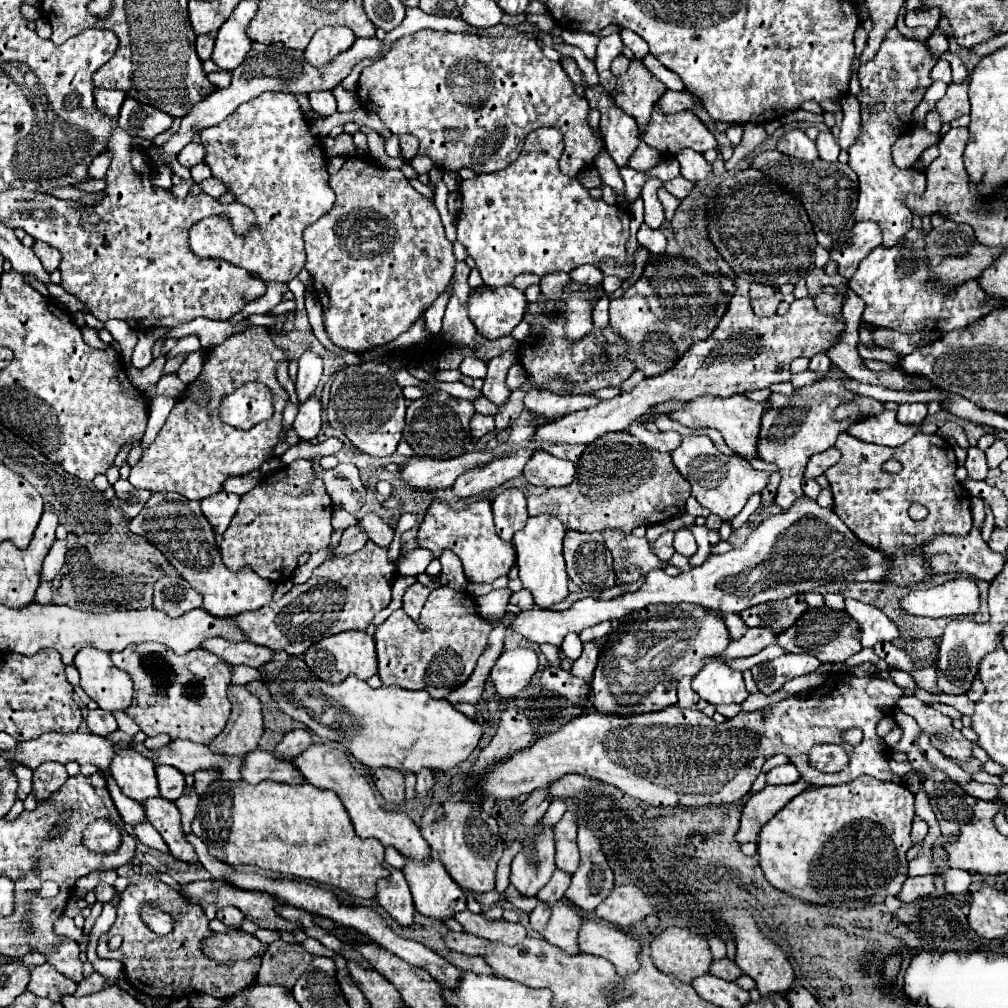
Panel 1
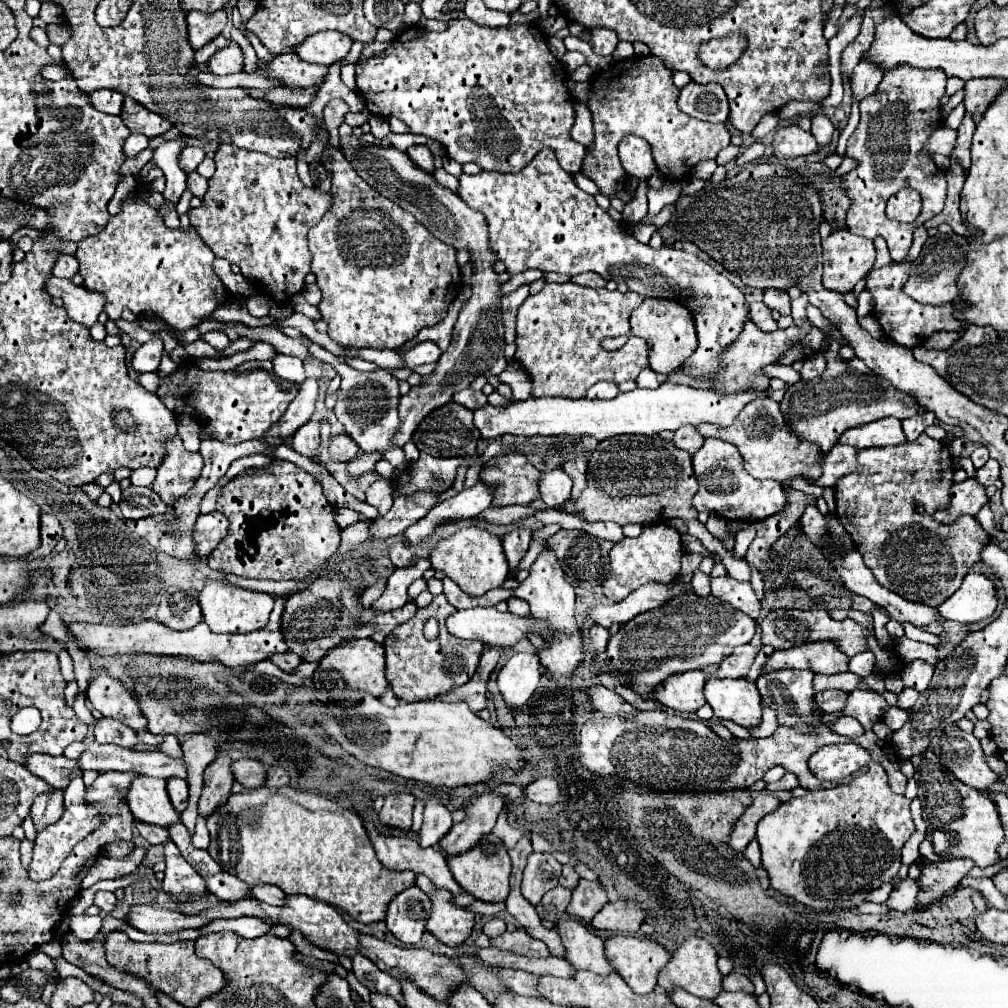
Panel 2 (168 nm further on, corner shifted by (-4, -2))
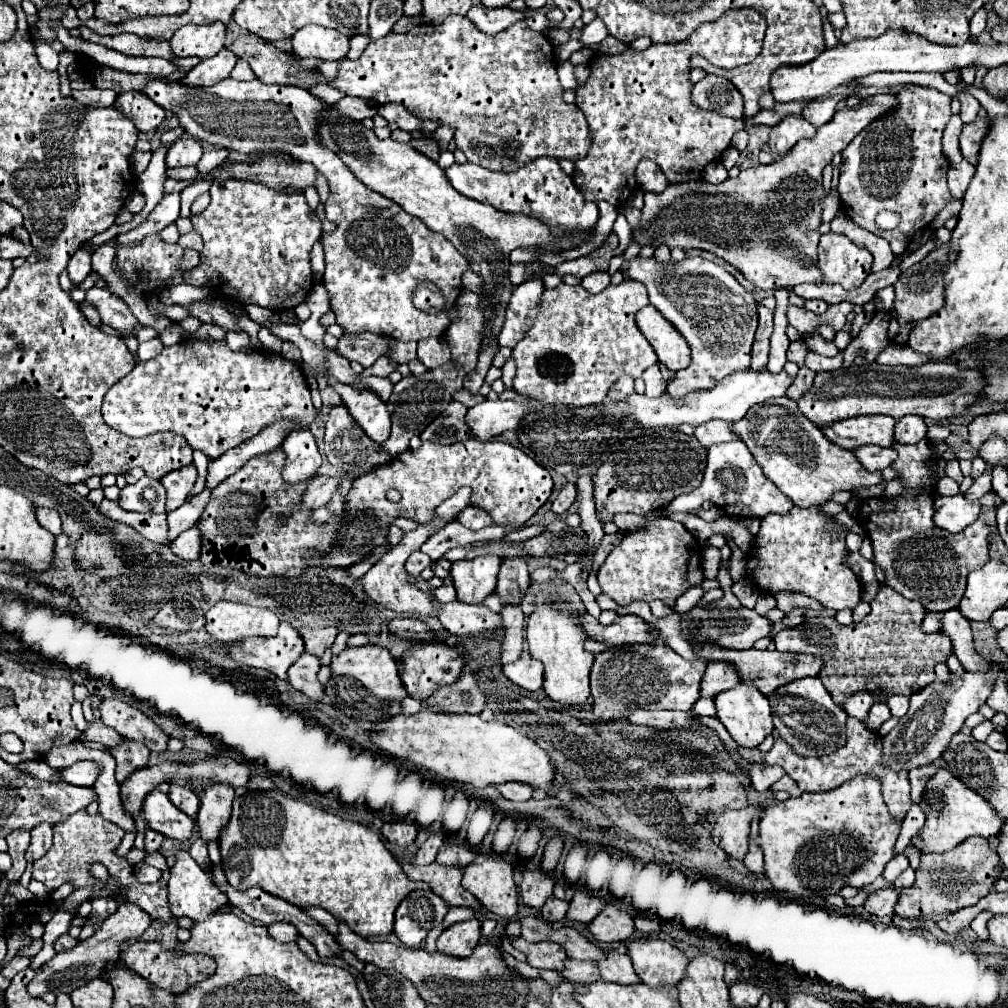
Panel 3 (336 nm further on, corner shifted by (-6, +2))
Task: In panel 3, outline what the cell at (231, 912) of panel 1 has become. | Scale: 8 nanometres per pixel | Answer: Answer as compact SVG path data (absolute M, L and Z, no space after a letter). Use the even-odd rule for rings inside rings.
M272 923L272 925L268 925L268 931L270 931L270 935L276 939L276 941L280 941L280 943L288 943L288 941L296 941L298 939L298 929L294 927L294 925L290 925L290 923Z

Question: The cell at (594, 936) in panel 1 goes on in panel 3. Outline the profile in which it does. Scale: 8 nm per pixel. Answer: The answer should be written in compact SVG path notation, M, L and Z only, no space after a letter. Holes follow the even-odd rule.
M642 939L628 945L628 955L642 983L648 987L678 985L686 977L688 957L666 941Z

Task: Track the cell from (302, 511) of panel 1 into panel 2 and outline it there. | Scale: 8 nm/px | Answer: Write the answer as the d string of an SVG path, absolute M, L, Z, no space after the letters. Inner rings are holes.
M274 459L268 469L260 469L254 475L240 473L224 485L216 507L228 517L230 529L224 541L208 557L208 567L234 573L238 577L272 581L304 579L316 565L322 565L332 557L340 545L340 527L334 521L334 505L328 503L318 479L290 461Z

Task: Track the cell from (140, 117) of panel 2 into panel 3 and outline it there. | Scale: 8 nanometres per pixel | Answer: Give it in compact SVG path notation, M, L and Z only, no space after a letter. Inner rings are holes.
M128 91L120 93L112 105L122 115L130 117L130 121L136 125L138 131L150 131L158 129L164 121L164 109L150 101L142 91Z

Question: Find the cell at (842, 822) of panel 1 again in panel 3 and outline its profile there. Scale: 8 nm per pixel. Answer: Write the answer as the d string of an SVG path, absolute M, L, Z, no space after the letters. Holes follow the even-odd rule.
M854 777L834 791L826 793L802 793L800 797L790 797L782 803L766 807L760 819L756 845L764 851L764 873L778 891L796 897L826 897L830 893L840 893L844 885L856 889L870 885L882 875L886 863L894 857L894 843L900 833L900 821L892 821L888 807L880 793L878 779Z

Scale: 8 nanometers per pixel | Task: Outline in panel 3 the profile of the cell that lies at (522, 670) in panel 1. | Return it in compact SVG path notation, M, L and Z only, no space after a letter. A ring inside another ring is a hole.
M520 657L518 661L504 665L504 675L526 691L536 691L542 687L542 663L532 657Z

